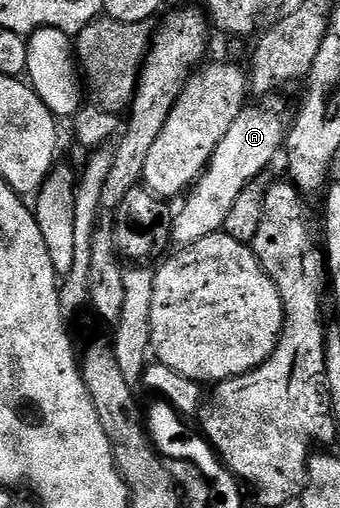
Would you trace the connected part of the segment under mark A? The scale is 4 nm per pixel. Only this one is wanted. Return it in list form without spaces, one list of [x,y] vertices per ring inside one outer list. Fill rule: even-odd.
[[[250,106],[243,110],[236,122],[232,122],[228,134],[224,134],[220,146],[216,146],[205,172],[198,177],[188,195],[181,201],[182,209],[178,208],[174,217],[173,243],[178,243],[178,246],[195,244],[200,242],[200,238],[223,231],[229,211],[241,192],[258,175],[265,173],[277,156],[279,159],[287,131],[288,120],[274,108]]]

